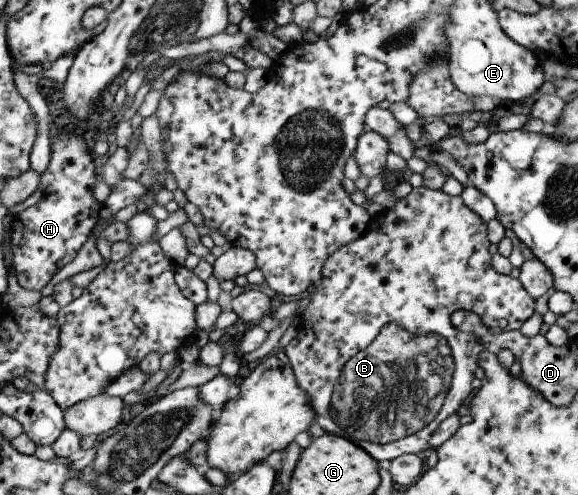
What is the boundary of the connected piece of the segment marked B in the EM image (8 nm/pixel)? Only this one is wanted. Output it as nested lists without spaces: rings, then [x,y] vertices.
[[[420,185],[413,188],[406,197],[396,201],[391,208],[382,209],[363,236],[353,240],[352,243],[345,244],[333,256],[329,256],[328,262],[324,266],[323,280],[321,280],[320,285],[312,290],[311,304],[301,315],[298,333],[284,348],[301,388],[305,392],[309,392],[309,396],[312,397],[312,406],[317,410],[317,424],[325,433],[337,434],[341,432],[347,435],[349,439],[358,442],[378,461],[392,461],[399,459],[404,454],[411,453],[421,455],[421,450],[427,448],[427,440],[431,438],[433,430],[449,414],[457,413],[457,408],[461,406],[461,402],[471,392],[469,382],[473,380],[473,370],[477,366],[475,356],[483,350],[477,336],[463,333],[460,329],[457,329],[452,324],[451,316],[456,311],[469,311],[471,314],[477,315],[483,328],[487,328],[489,332],[498,333],[519,330],[521,324],[534,313],[536,300],[533,300],[529,293],[525,292],[519,279],[511,278],[509,275],[497,274],[493,270],[487,249],[489,244],[486,223],[463,204],[460,195],[451,196],[441,190],[433,190]]]

